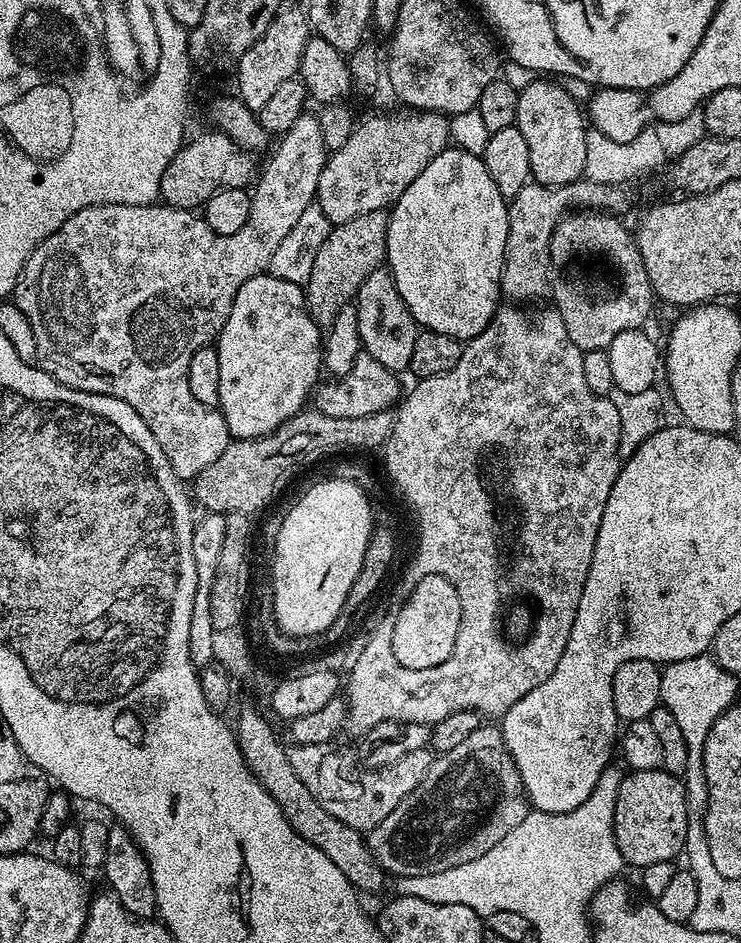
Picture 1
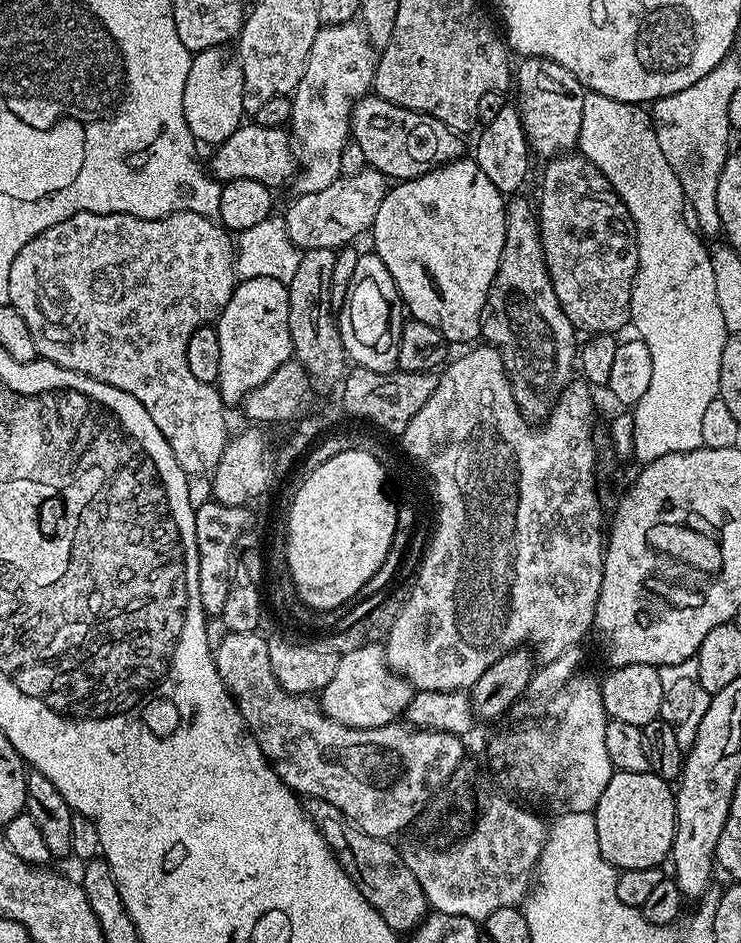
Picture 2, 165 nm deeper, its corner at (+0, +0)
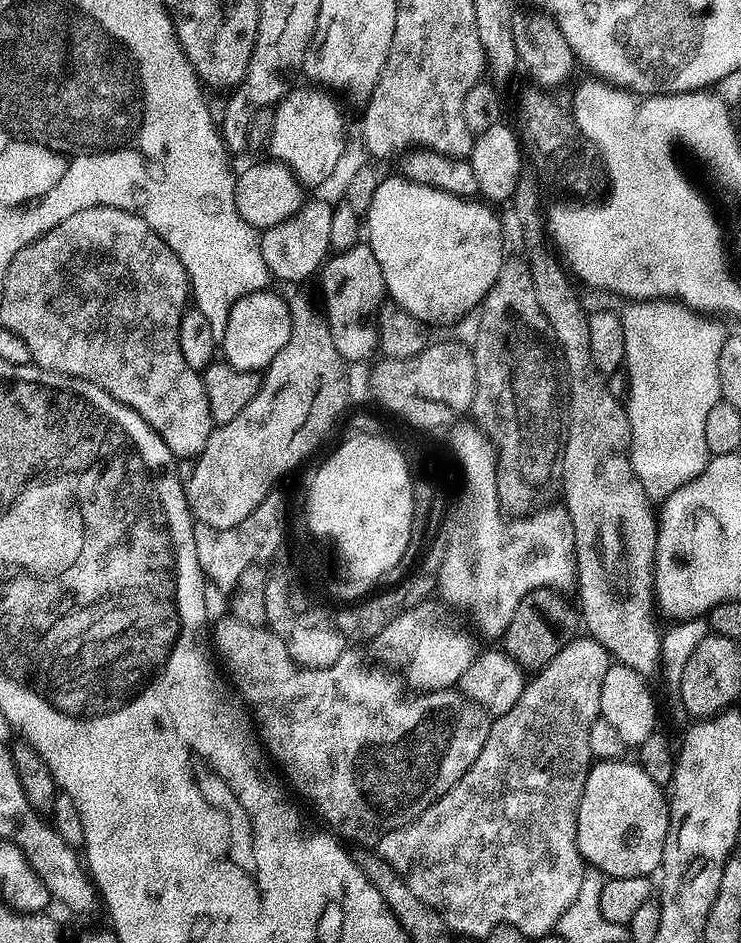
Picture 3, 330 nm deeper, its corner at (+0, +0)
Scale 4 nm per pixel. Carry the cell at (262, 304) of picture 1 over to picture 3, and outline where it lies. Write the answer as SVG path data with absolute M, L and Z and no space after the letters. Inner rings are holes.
M272 291L251 292L234 302L222 337L222 356L230 367L260 372L267 369L268 364L274 362L278 350L286 346L290 338L292 310L287 299L283 300Z

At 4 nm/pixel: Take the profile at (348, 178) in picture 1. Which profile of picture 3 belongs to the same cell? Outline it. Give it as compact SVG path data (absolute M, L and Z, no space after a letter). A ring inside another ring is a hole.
M309 199L294 215L286 218L286 222L278 222L278 226L270 226L259 233L260 249L275 279L277 276L280 280L304 280L321 271L330 252L332 210L331 203Z

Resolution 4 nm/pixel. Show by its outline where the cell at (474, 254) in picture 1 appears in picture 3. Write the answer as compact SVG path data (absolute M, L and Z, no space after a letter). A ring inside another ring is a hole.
M399 174L385 175L366 213L366 243L374 250L391 303L405 308L429 326L452 324L467 312L475 313L498 278L506 259L500 220L487 203L422 186Z

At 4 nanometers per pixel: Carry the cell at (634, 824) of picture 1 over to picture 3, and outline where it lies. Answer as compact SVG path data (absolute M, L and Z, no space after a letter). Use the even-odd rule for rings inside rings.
M628 758L619 760L602 760L593 763L592 769L588 771L586 778L586 786L582 790L582 798L578 802L578 830L576 831L576 841L578 842L578 850L580 857L584 859L585 865L591 866L595 871L603 874L608 878L638 878L639 876L651 877L652 871L657 871L662 862L662 854L666 846L666 834L668 833L668 796L665 789L661 785L654 782L654 778L650 778L650 774L646 774L646 770L640 768L639 763L628 761Z

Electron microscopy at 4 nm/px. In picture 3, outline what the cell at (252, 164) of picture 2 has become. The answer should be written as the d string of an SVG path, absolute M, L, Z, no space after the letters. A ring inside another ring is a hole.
M316 86L300 87L293 87L275 105L274 130L270 130L266 152L271 159L286 165L305 189L311 190L335 174L344 156L344 116L327 91Z

